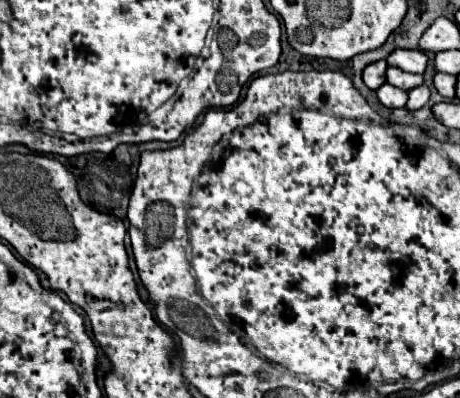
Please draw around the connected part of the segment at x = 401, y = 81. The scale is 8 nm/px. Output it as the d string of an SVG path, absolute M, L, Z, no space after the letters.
M390 66L388 72L386 72L386 78L392 86L398 86L398 88L404 88L404 90L412 90L416 86L420 86L424 82L422 74L410 74L410 72L404 72L396 66Z

